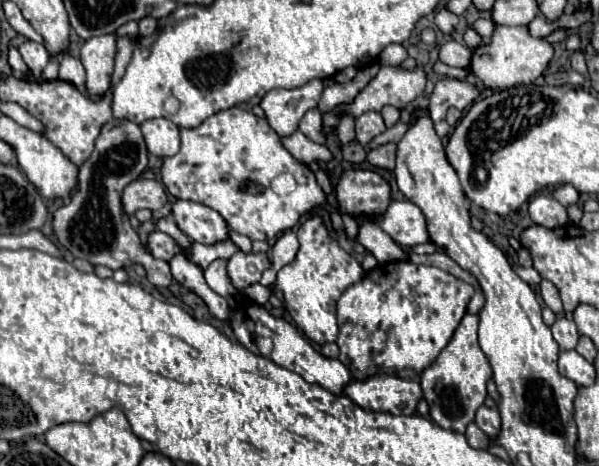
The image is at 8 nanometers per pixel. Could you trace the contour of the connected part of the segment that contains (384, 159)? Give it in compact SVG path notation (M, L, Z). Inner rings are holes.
M395 143L379 145L367 153L367 161L379 169L395 169Z

